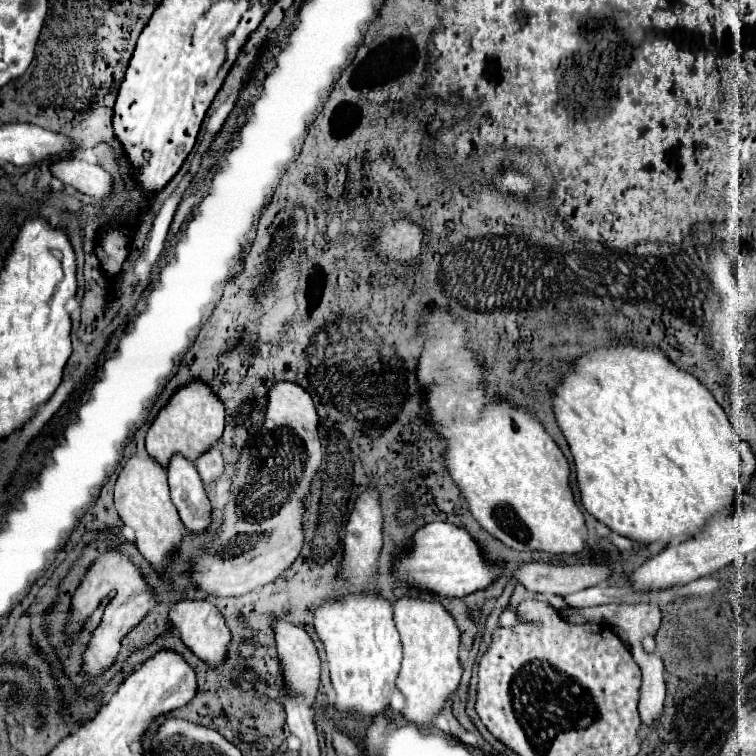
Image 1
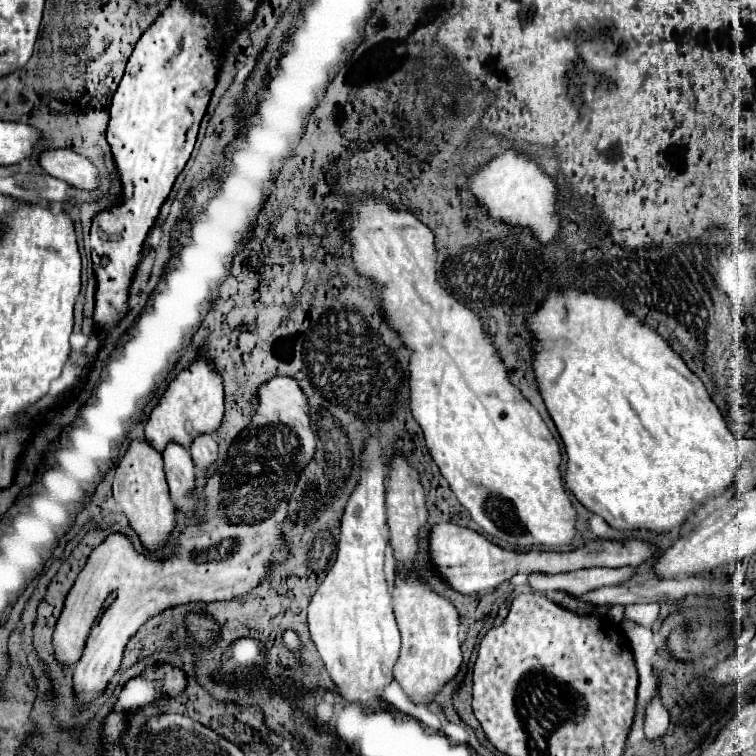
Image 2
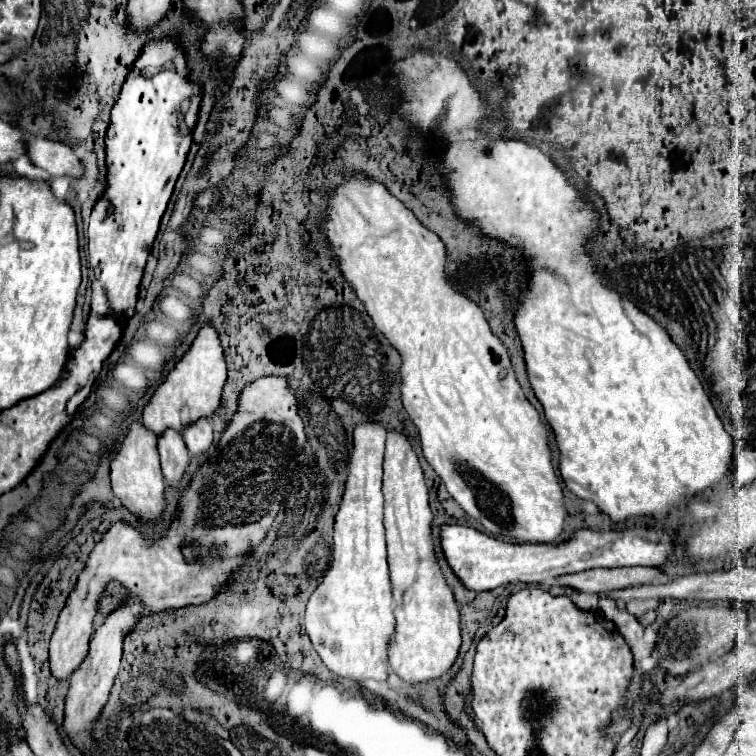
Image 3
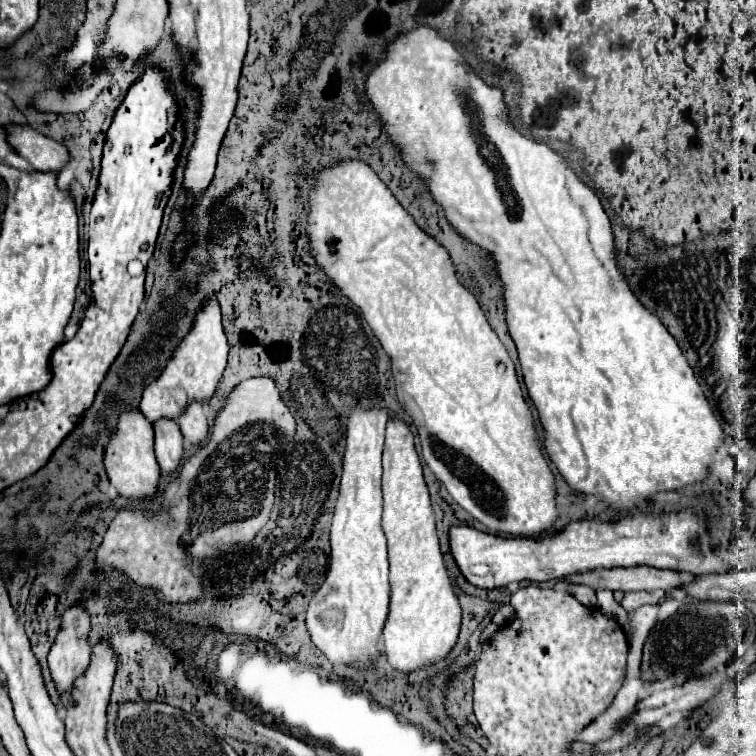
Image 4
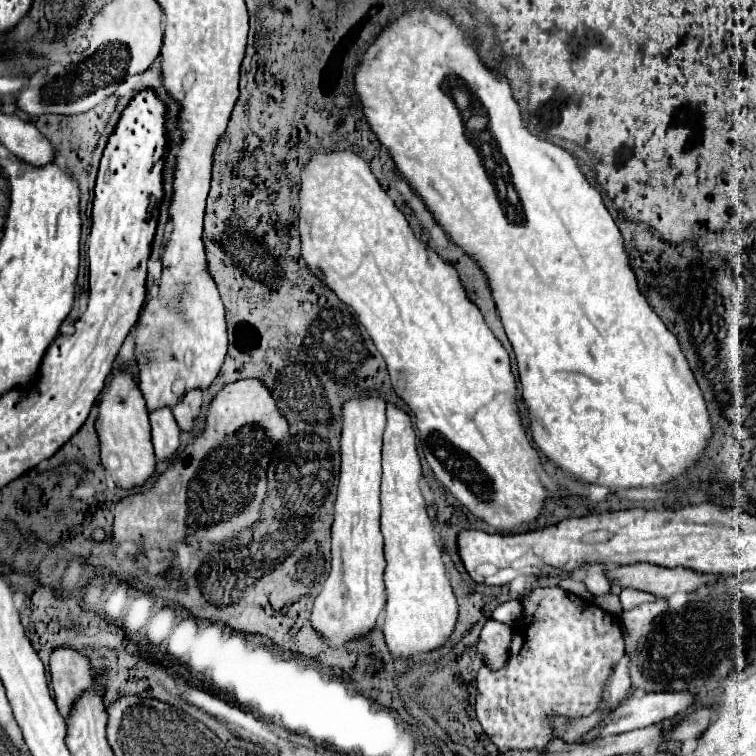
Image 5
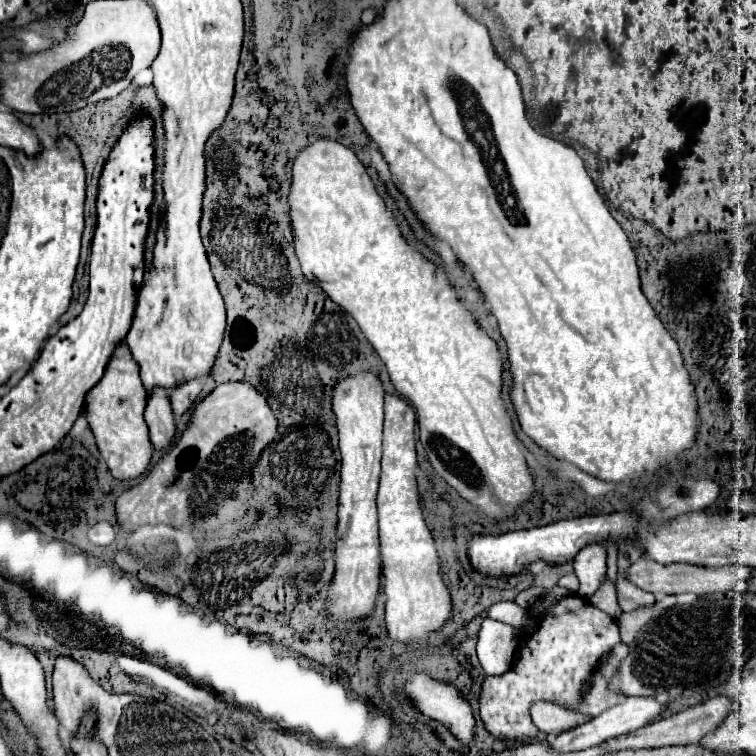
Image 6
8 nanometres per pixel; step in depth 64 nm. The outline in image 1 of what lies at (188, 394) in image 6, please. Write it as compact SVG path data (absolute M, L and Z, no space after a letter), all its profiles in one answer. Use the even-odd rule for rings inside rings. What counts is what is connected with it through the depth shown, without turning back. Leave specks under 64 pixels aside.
M214 448L208 452L208 456L200 456L200 460L196 460L196 470L204 484L216 482L224 474L224 460L220 456L220 450Z

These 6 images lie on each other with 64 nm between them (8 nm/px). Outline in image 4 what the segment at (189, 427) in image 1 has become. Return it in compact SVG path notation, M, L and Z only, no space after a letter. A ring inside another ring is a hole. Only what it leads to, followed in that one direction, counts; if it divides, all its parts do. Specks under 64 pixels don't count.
M210 298L204 310L198 314L192 332L176 348L172 360L168 362L160 378L144 388L140 412L146 416L150 424L154 424L160 418L178 420L184 414L184 410L194 402L206 404L214 396L218 382L226 370L226 356L228 356L228 344L220 324L220 308L218 302Z

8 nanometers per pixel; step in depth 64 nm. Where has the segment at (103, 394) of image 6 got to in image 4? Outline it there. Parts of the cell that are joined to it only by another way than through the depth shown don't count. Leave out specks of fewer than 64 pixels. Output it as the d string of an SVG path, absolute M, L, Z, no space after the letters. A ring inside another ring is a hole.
M138 410L120 414L118 432L110 438L104 466L112 486L118 490L120 496L130 500L150 500L156 494L160 482L160 466L154 454L154 428L148 424L148 420L144 420Z

